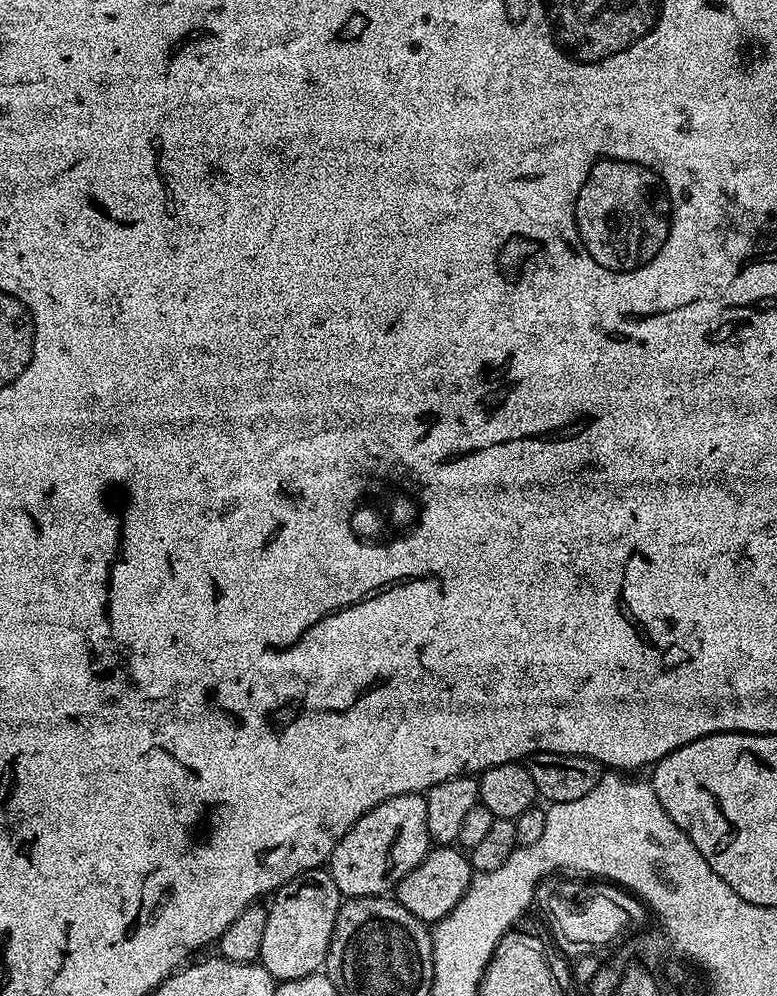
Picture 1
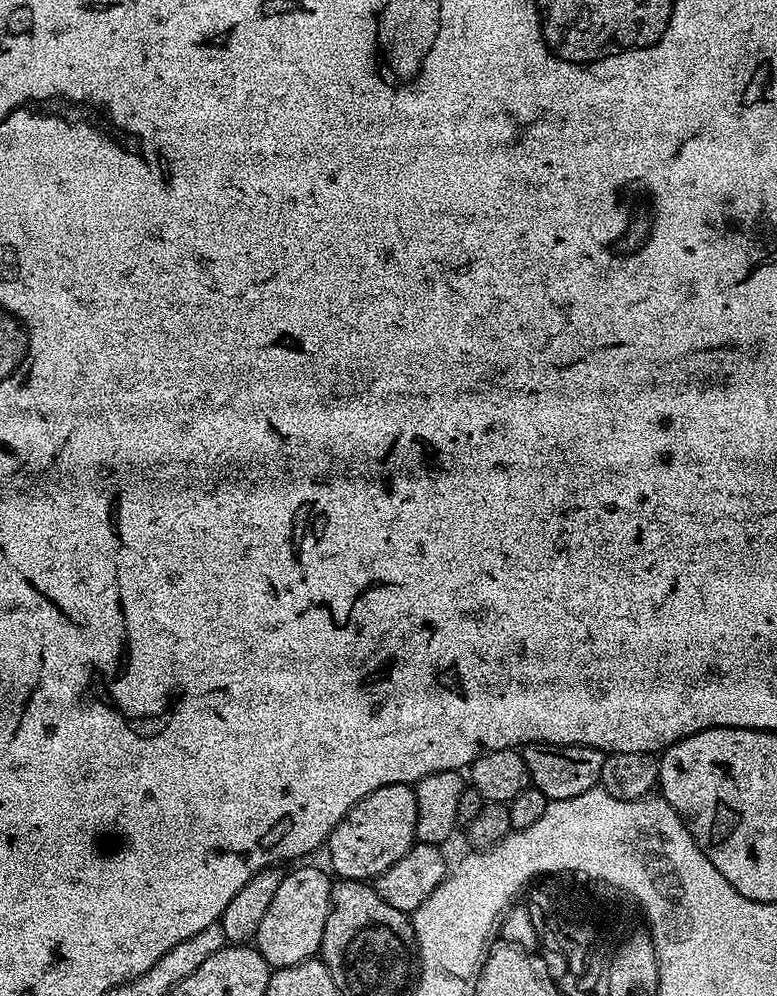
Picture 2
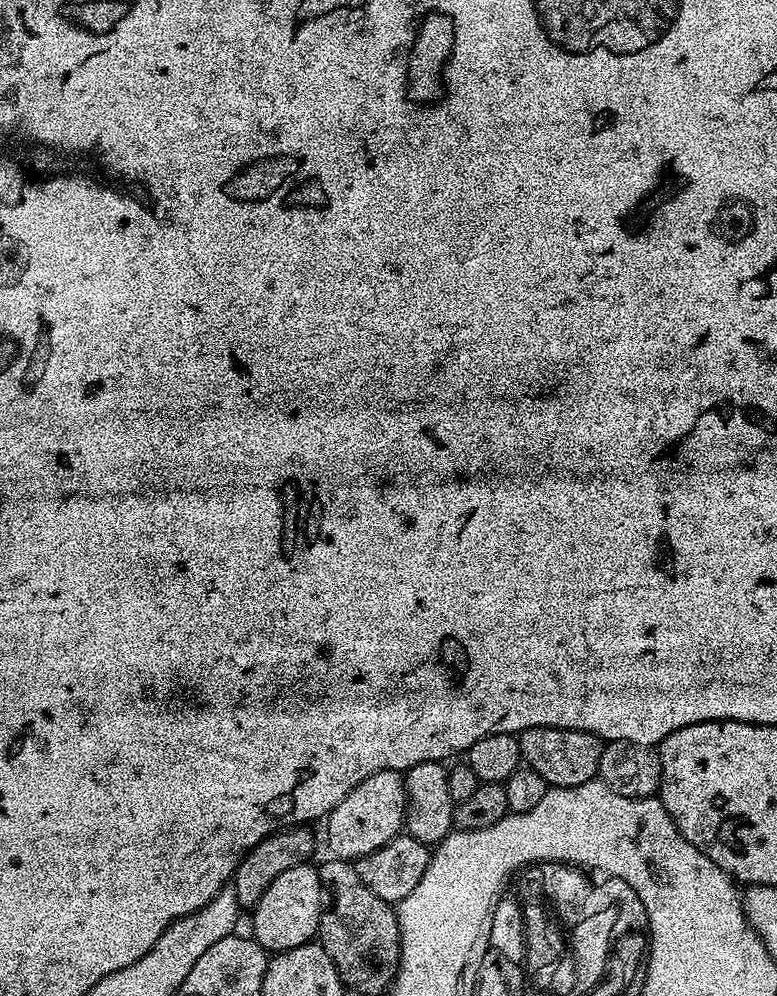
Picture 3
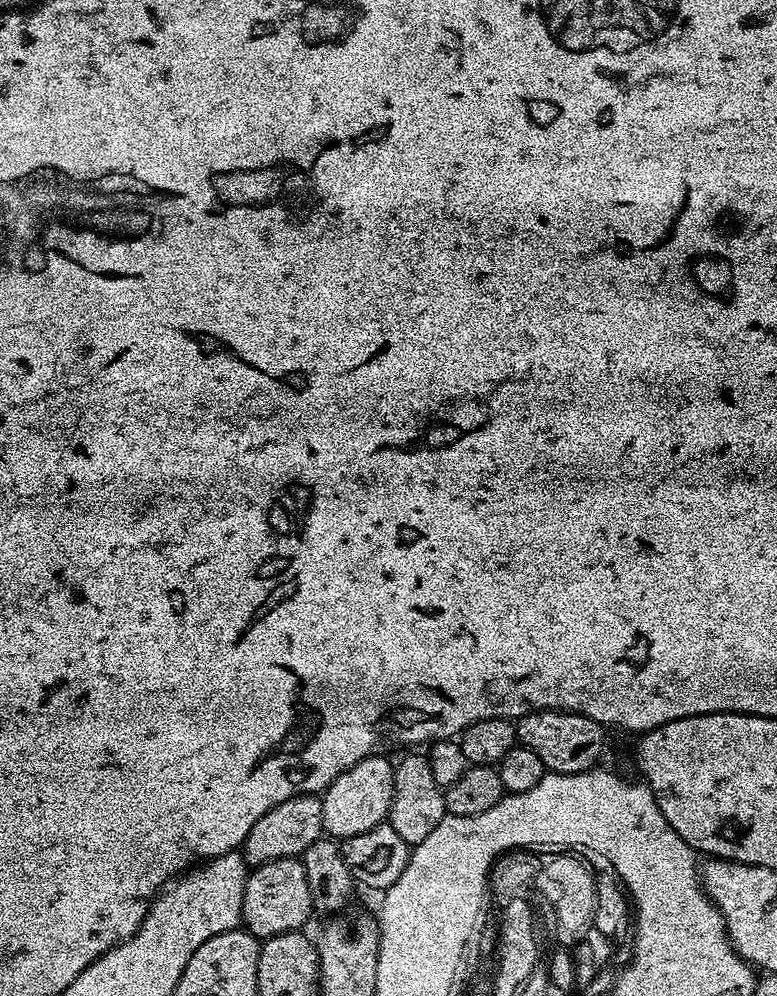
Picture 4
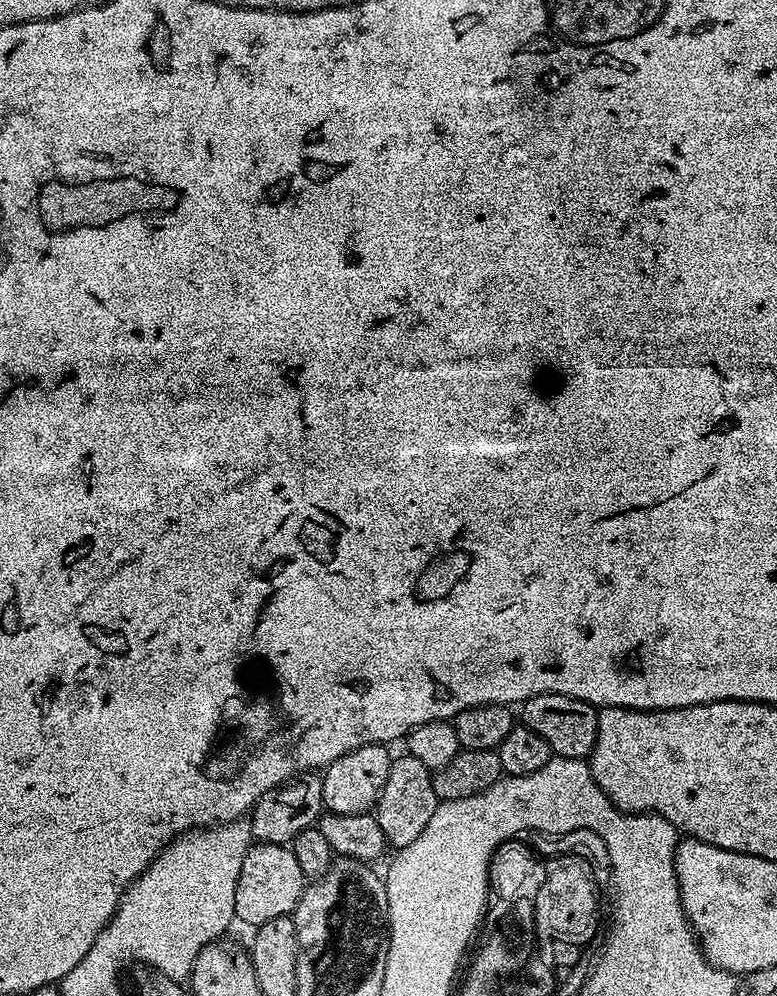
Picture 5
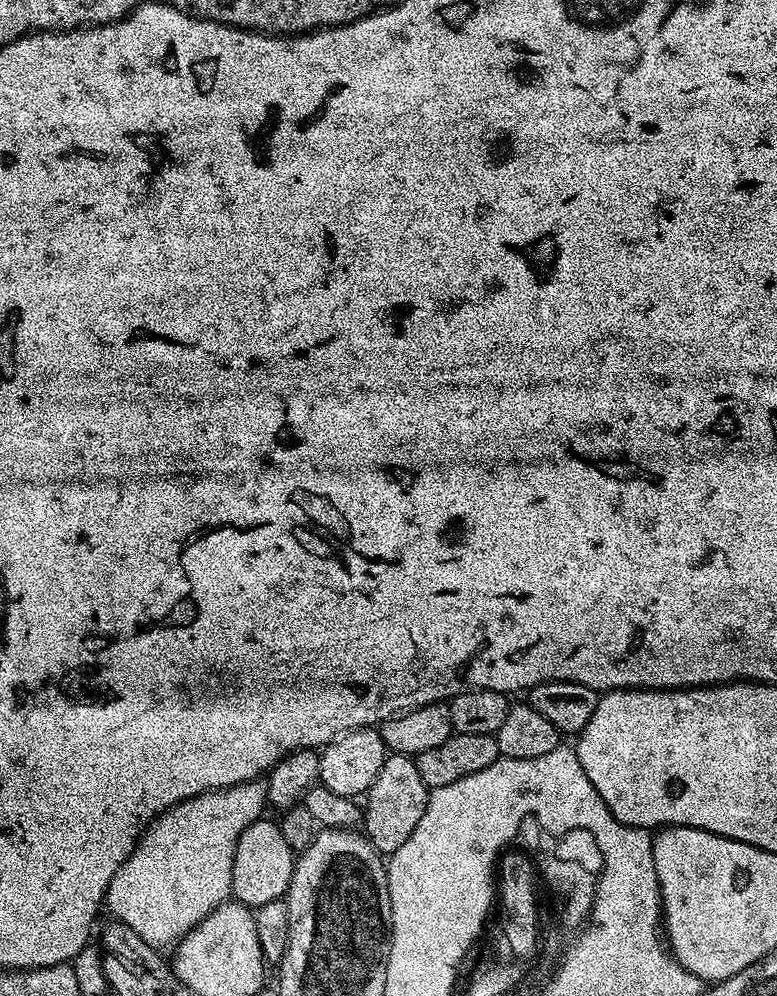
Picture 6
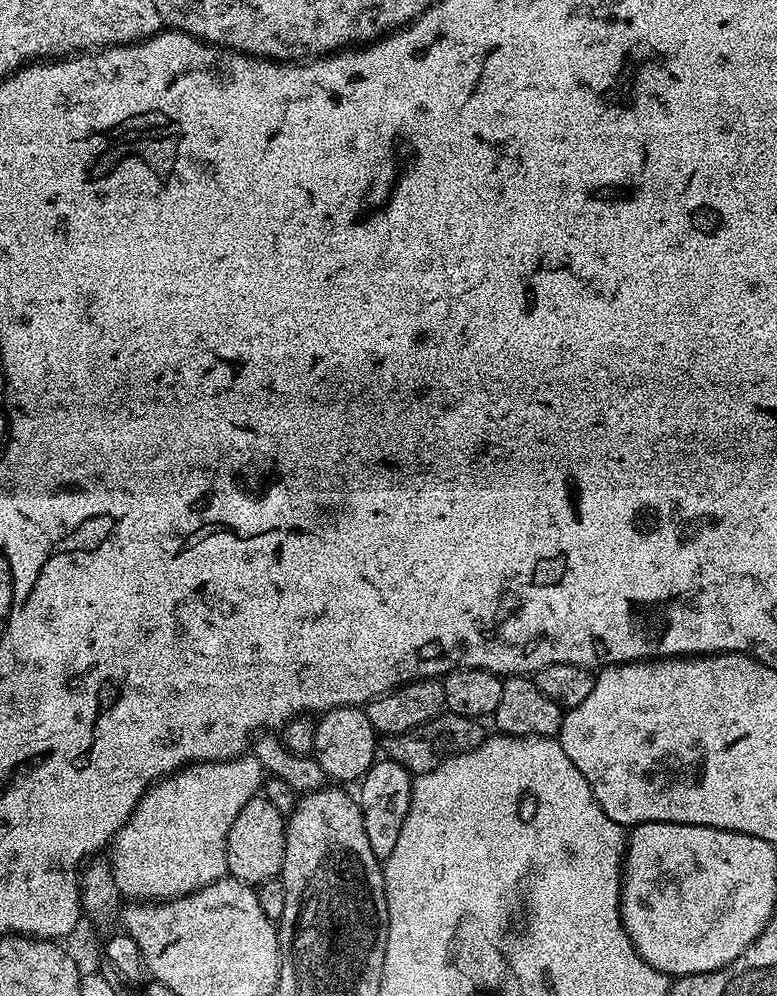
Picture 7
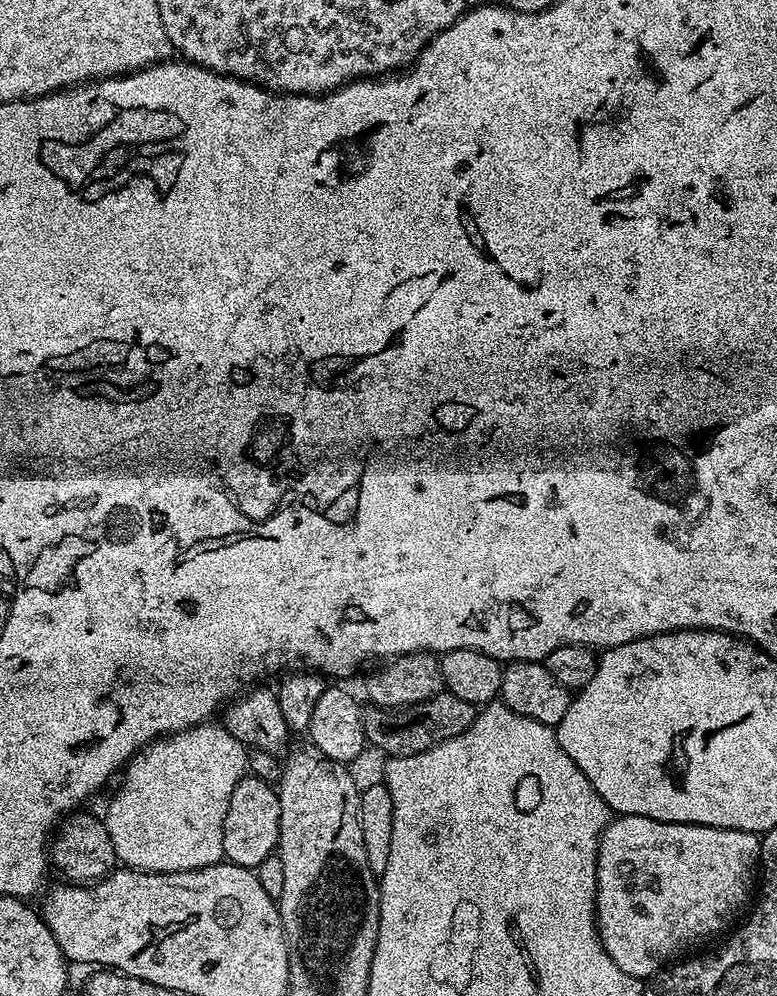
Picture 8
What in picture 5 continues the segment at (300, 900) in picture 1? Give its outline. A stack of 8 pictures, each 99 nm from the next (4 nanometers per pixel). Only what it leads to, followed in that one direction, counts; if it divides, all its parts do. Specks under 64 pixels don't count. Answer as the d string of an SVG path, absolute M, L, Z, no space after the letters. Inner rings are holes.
M253 843L246 854L246 862L242 862L242 874L238 874L238 891L234 893L234 910L239 923L259 926L270 922L270 918L291 916L298 906L306 887L306 877L302 866L298 866L298 858L294 858L291 847L283 844Z

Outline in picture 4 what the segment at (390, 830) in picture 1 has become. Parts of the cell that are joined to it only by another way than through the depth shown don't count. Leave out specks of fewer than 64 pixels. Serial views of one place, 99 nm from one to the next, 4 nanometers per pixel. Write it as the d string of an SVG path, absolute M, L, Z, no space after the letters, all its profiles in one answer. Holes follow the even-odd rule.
M384 754L362 758L362 762L338 774L338 778L334 778L330 786L324 789L320 796L322 822L329 837L346 841L354 834L366 834L366 830L374 830L374 826L387 821L396 773L393 761L388 759Z

